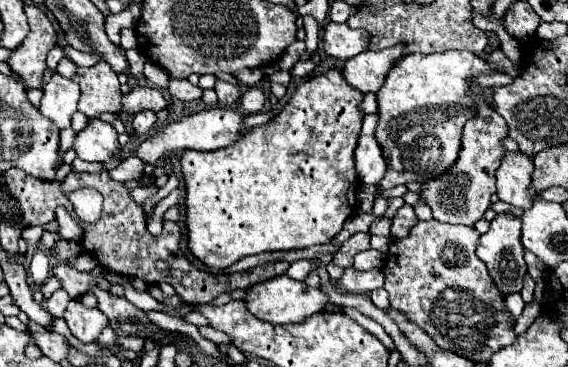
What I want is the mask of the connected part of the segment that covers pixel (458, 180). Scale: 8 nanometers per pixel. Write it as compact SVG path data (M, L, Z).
M500 73L480 77L480 81L472 83L472 93L476 93L478 113L476 113L476 119L468 121L468 125L464 127L460 161L456 161L456 165L452 165L452 169L448 169L444 177L438 177L436 181L428 181L426 189L420 193L426 199L428 207L432 209L432 215L436 221L456 223L456 225L474 225L478 219L482 219L484 211L490 207L490 197L496 191L494 173L500 167L500 161L504 155L502 139L508 135L508 129L504 119L482 101L482 87L490 87L490 85L502 87L510 83L512 83L512 77L500 75Z

